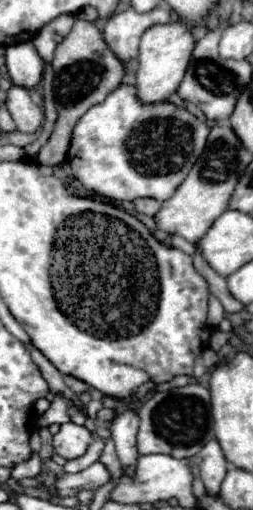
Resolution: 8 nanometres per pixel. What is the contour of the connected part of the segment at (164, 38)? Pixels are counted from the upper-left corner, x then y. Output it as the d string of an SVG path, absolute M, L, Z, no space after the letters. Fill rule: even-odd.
M171 22L171 24L163 24L163 26L151 26L141 36L139 70L135 72L135 90L137 90L137 98L143 104L167 102L169 96L177 92L179 82L183 80L183 74L187 70L187 62L191 58L193 44L195 44L193 34L181 22Z

